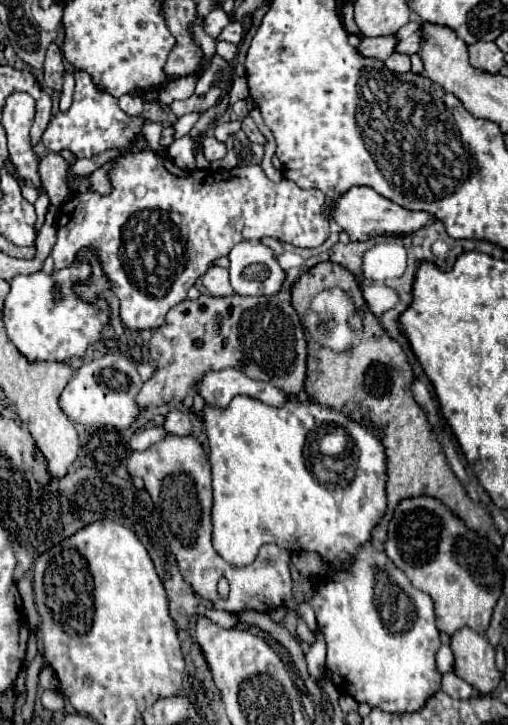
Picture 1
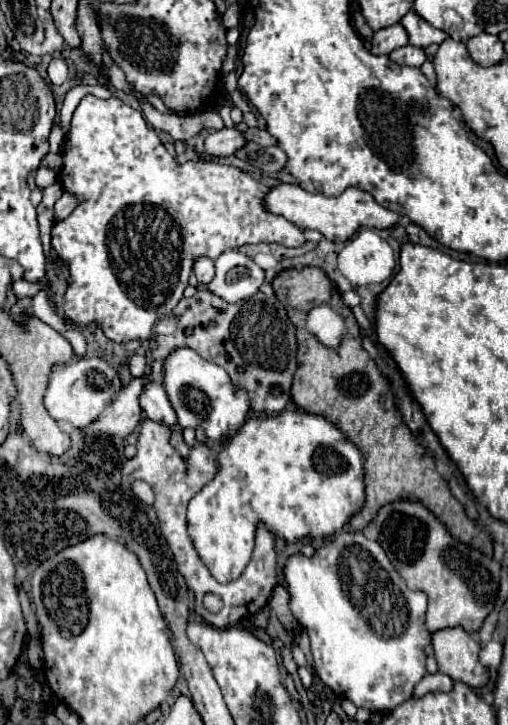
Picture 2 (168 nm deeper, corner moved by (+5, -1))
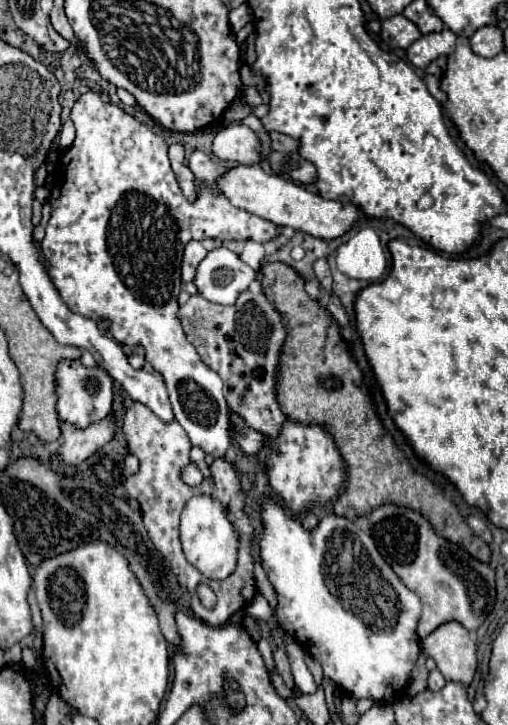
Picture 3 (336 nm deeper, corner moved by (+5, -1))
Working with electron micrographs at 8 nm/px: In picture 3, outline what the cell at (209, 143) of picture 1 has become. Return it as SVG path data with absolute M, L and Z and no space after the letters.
M244 124L224 126L212 144L212 152L232 164L260 164L262 144L254 130Z

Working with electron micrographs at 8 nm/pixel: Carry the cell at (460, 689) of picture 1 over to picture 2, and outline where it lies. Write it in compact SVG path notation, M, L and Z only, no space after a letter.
M436 672L436 674L426 674L422 682L416 686L414 696L424 696L428 692L450 692L454 688L454 680L448 674Z

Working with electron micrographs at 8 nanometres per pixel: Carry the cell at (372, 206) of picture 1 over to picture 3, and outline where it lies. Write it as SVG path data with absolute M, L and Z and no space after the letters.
M234 166L228 168L218 180L218 190L240 210L246 210L254 216L260 216L276 226L292 226L294 230L312 234L316 238L332 240L350 230L350 226L360 218L360 210L350 202L326 200L320 194L314 194L290 180L284 180L276 174L264 172L260 166Z

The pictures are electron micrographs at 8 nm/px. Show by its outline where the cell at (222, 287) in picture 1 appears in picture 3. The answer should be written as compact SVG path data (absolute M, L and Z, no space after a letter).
M190 240L184 248L184 258L182 258L182 282L192 282L194 280L194 270L198 266L198 262L202 262L202 258L208 254L208 250L204 248L202 242L198 240Z

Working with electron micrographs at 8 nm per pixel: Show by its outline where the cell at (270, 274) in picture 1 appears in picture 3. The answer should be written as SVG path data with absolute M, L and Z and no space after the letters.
M214 248L198 264L194 284L206 300L230 304L236 302L238 294L246 290L254 278L256 272L246 266L238 254L228 248Z

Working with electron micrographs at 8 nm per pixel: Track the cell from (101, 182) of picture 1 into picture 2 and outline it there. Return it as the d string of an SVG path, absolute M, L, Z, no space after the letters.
M64 192L62 198L56 202L56 220L68 218L72 214L72 210L78 206L78 202L80 202L80 198L76 198L70 192Z

